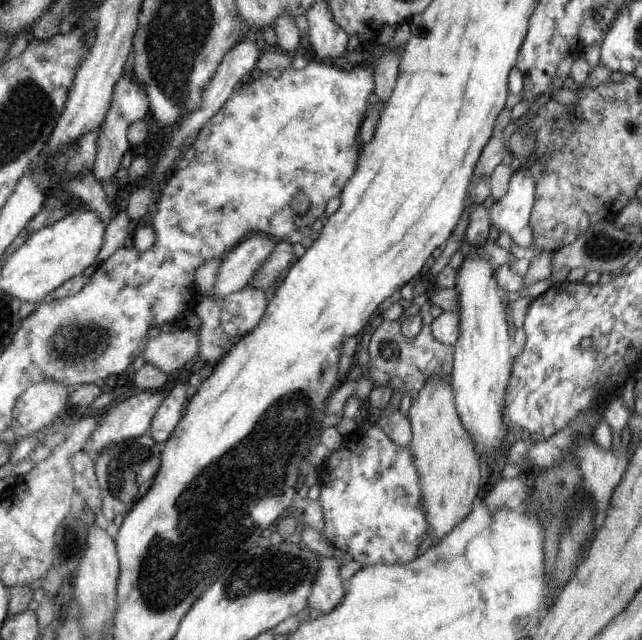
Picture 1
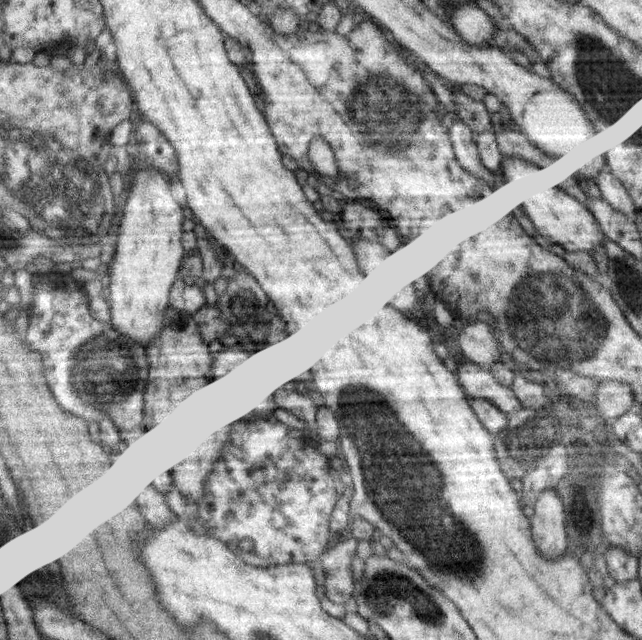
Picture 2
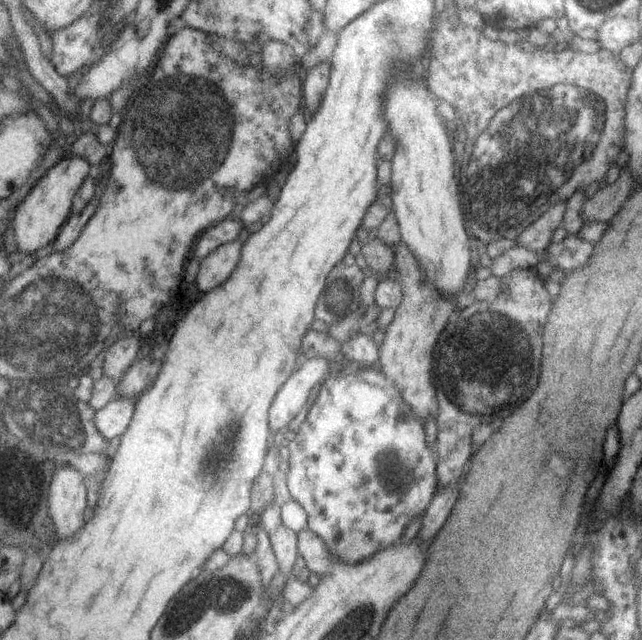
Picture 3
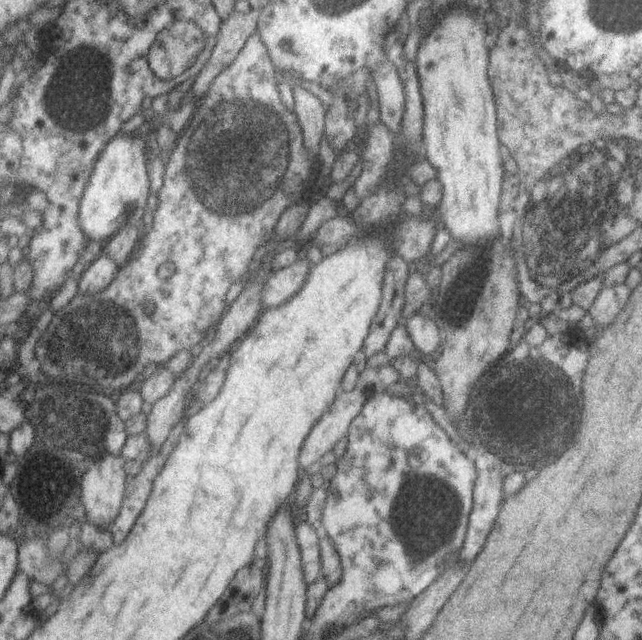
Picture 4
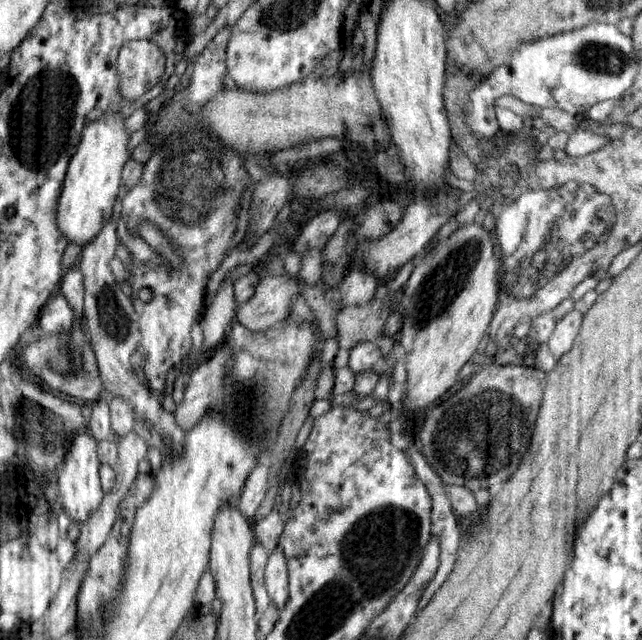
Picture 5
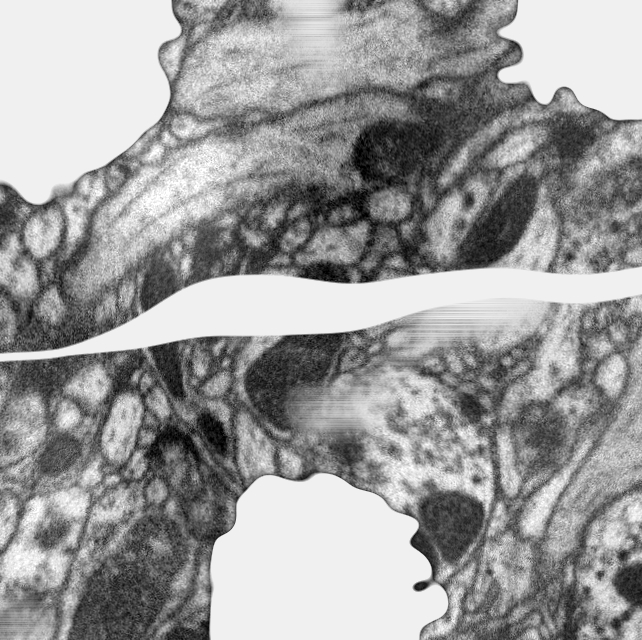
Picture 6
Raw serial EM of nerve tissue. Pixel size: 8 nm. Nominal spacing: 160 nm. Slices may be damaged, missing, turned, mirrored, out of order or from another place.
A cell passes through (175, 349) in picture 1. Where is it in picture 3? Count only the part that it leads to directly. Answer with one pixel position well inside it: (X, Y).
(121, 356)

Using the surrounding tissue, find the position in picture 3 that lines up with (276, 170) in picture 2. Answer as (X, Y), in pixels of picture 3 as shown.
(293, 176)

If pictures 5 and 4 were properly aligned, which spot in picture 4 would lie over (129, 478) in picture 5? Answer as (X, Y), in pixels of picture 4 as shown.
(160, 453)

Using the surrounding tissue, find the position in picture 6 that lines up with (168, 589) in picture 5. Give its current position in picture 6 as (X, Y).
(203, 559)

